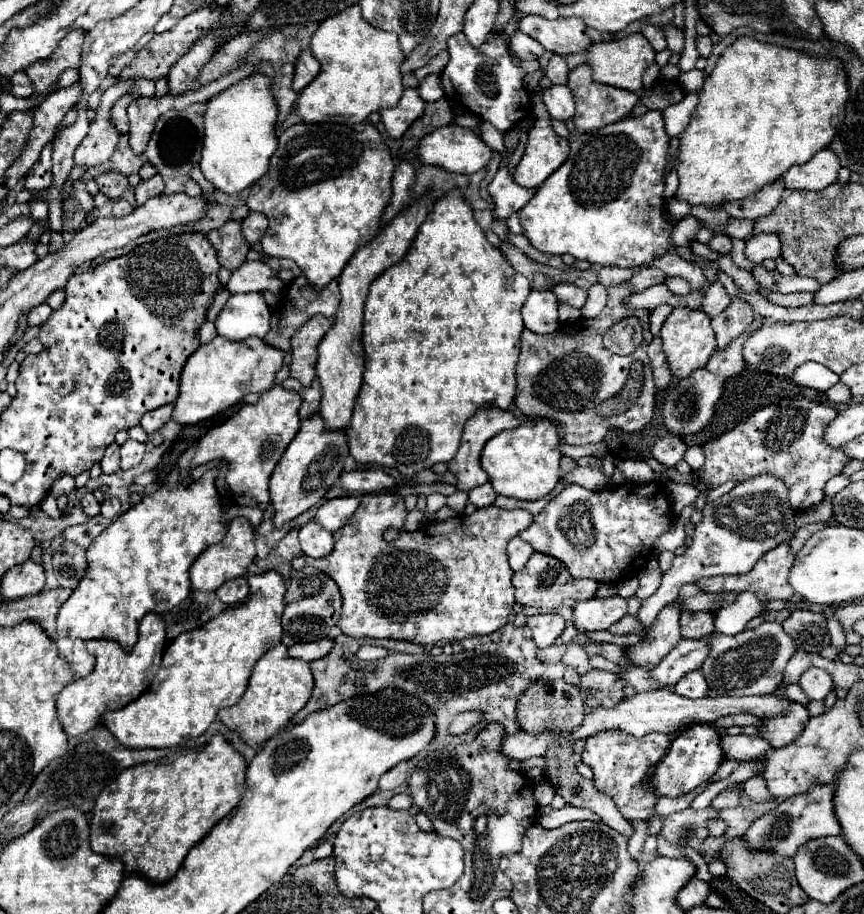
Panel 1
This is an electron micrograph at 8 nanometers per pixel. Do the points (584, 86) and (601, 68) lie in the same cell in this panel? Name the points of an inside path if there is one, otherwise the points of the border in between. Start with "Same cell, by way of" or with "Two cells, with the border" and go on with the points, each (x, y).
Two cells, with the border (586, 63), (591, 67), (591, 76), (592, 81), (594, 81), (594, 83), (601, 83), (610, 87), (615, 87), (618, 89), (638, 93)

